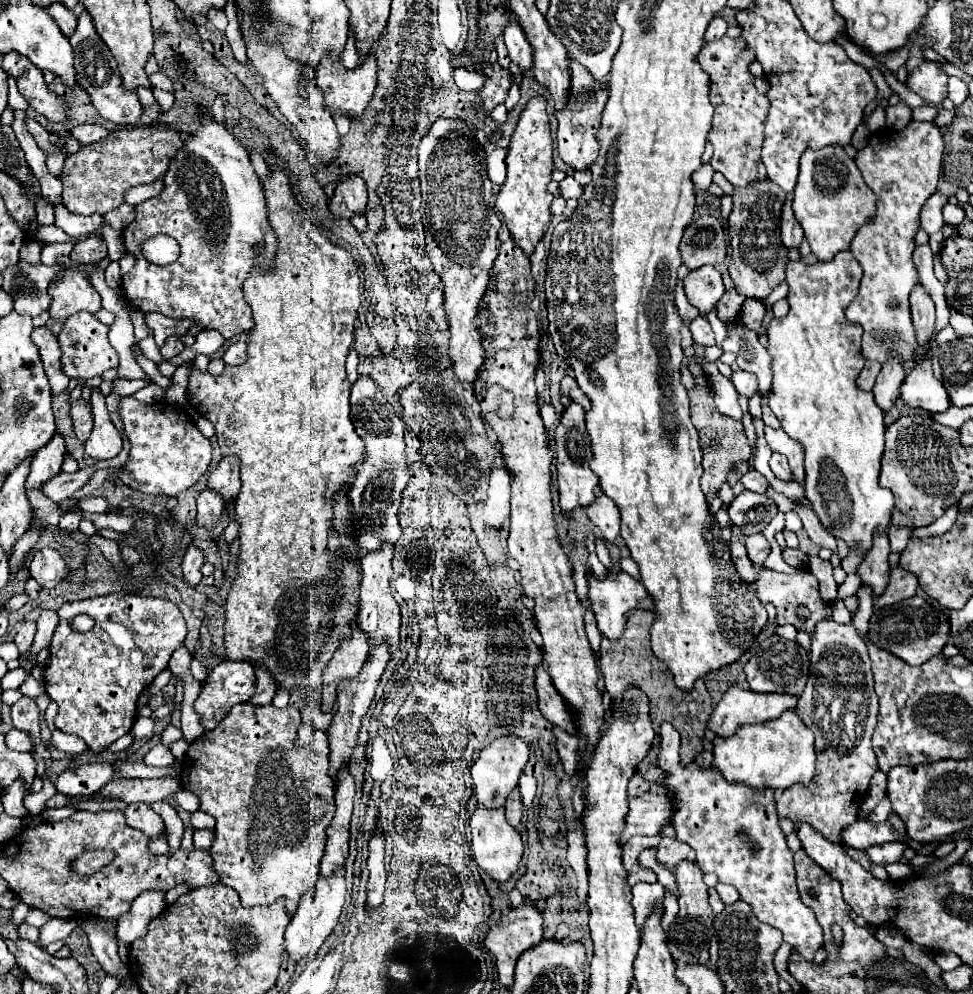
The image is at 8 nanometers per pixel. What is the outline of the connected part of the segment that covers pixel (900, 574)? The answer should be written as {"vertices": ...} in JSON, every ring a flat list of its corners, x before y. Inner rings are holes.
{"vertices":[[893,564,890,567,889,583,883,596,875,602,875,608,883,608,883,604,901,602,905,598,913,598,919,582,917,576,909,570,905,570,901,564]]}

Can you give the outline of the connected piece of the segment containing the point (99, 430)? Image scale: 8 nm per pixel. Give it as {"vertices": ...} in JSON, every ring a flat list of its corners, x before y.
{"vertices":[[93,390,91,396,91,408,93,408,93,430,89,440,85,442,85,452,95,460,107,460,121,452,123,440,119,430,113,426,105,398,99,394,99,390]]}

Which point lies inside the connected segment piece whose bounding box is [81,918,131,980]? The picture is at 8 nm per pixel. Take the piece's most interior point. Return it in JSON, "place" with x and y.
{"place":[101,931]}

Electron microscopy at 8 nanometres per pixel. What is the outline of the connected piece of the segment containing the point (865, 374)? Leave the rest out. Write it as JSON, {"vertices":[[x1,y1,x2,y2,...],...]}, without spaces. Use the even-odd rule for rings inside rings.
{"vertices":[[865,362,863,370,857,376,857,386,861,390,867,390,869,392,873,388,873,384,875,384,875,378,877,378,879,370,881,370,881,364,869,364,869,362]]}

